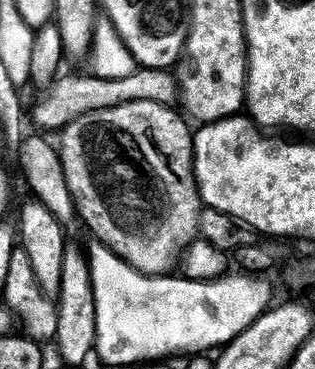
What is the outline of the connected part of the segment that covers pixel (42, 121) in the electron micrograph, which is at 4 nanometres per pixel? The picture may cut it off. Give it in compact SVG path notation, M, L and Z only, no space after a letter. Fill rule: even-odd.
M136 69L133 76L125 80L105 80L96 78L90 73L79 75L71 74L68 78L58 80L42 91L39 103L33 110L33 122L40 126L40 131L56 130L62 132L69 124L81 120L85 115L92 114L105 108L113 108L130 102L152 102L162 106L174 107L180 101L179 79L171 70Z

